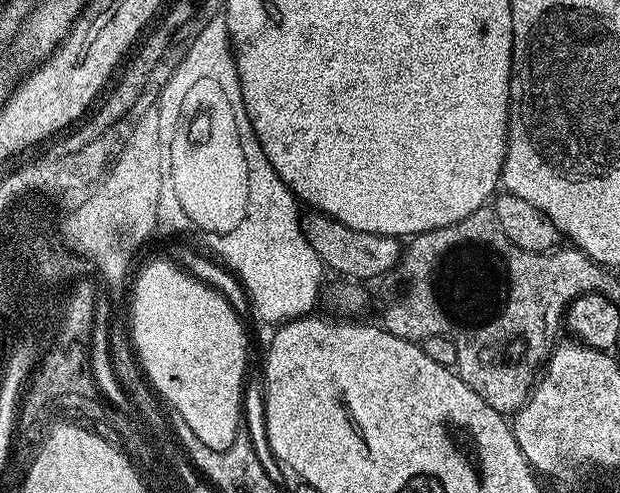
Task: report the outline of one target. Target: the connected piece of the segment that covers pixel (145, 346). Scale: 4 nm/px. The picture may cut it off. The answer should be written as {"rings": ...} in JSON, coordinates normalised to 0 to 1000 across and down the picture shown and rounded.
{"rings":[[[273,525],[242,529],[224,550],[223,564],[216,570],[216,613],[208,615],[206,627],[213,635],[215,712],[235,773],[282,830],[279,836],[284,844],[297,850],[297,858],[303,858],[303,866],[310,866],[311,878],[324,882],[326,895],[332,895],[344,909],[360,909],[366,892],[377,882],[377,852],[387,836],[387,791],[400,765],[397,759],[397,667],[390,661],[392,645],[368,615],[368,606],[361,606],[361,598],[355,598],[329,572],[316,568],[310,556],[298,554],[289,538],[282,538]]]}

